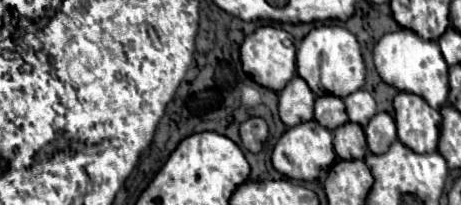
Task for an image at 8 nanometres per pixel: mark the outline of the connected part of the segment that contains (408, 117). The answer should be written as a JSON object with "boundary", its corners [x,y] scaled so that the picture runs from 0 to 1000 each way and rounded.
{"boundary":[[[866,444],[852,483],[861,668],[900,746],[939,746],[948,727],[957,551],[918,473]]]}

